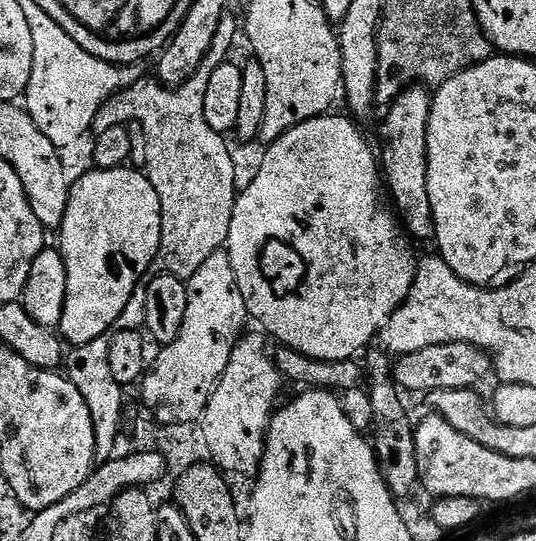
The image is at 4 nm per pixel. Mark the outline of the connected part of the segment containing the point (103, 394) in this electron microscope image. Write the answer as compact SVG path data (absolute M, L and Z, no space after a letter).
M110 334L97 337L86 345L71 349L64 360L64 368L67 368L66 376L70 382L76 384L77 390L84 396L88 404L89 415L92 416L94 431L96 432L96 452L94 463L102 466L115 455L116 442L122 424L124 412L124 388L112 376L112 370L108 365L108 348L110 347Z

